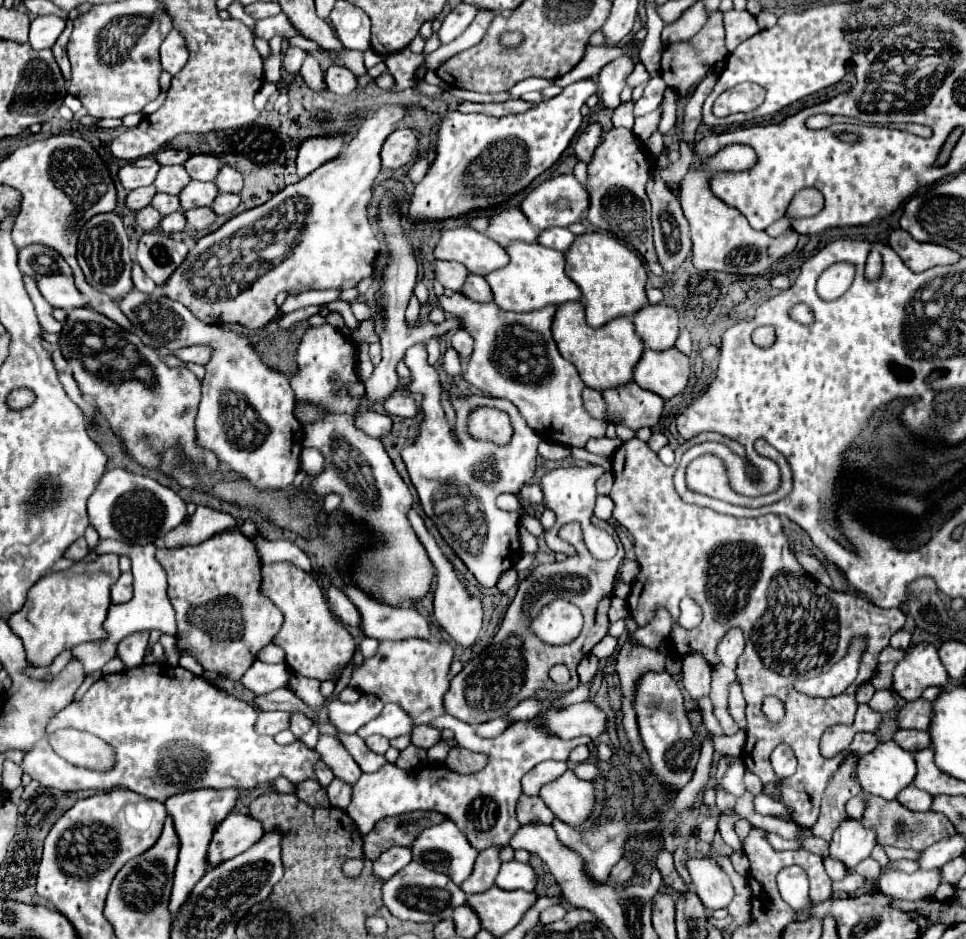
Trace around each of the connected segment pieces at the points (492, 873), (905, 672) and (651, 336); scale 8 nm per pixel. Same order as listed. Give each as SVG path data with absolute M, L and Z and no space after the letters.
M490 847L486 851L480 851L472 875L460 885L460 889L466 895L482 893L494 885L494 879L500 871L500 859L498 859L498 847Z
M918 643L896 665L892 677L894 693L906 703L918 699L930 685L946 685L950 681L946 669L938 659L932 643Z
M644 305L632 317L634 329L644 341L644 347L654 351L664 351L674 347L680 331L678 313L668 305Z

